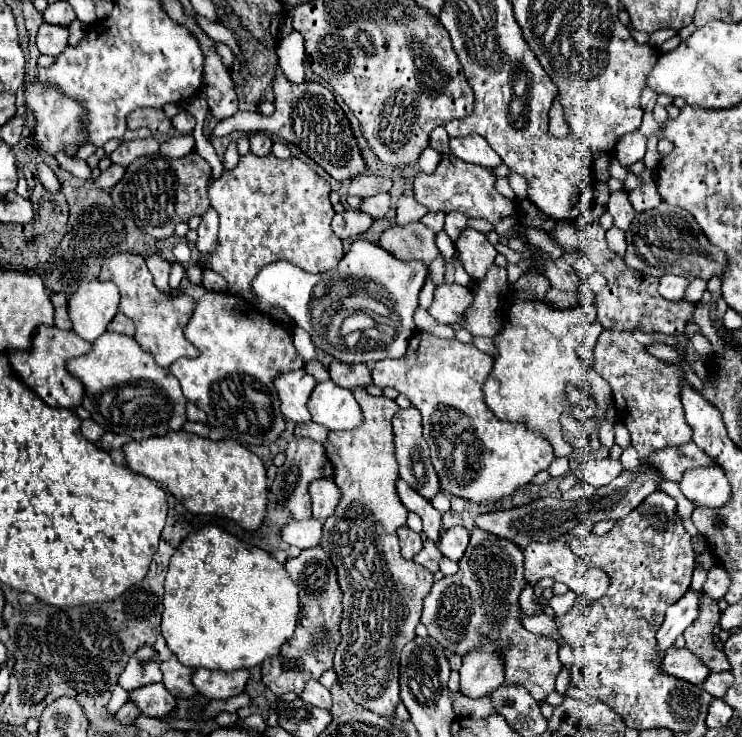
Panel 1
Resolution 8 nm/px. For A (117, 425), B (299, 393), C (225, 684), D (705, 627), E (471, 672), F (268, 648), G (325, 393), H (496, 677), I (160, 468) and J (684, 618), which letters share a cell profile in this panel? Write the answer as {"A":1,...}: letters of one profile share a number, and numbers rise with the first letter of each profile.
{"A":1,"B":2,"C":3,"D":4,"E":5,"F":6,"G":7,"H":5,"I":8,"J":9}

